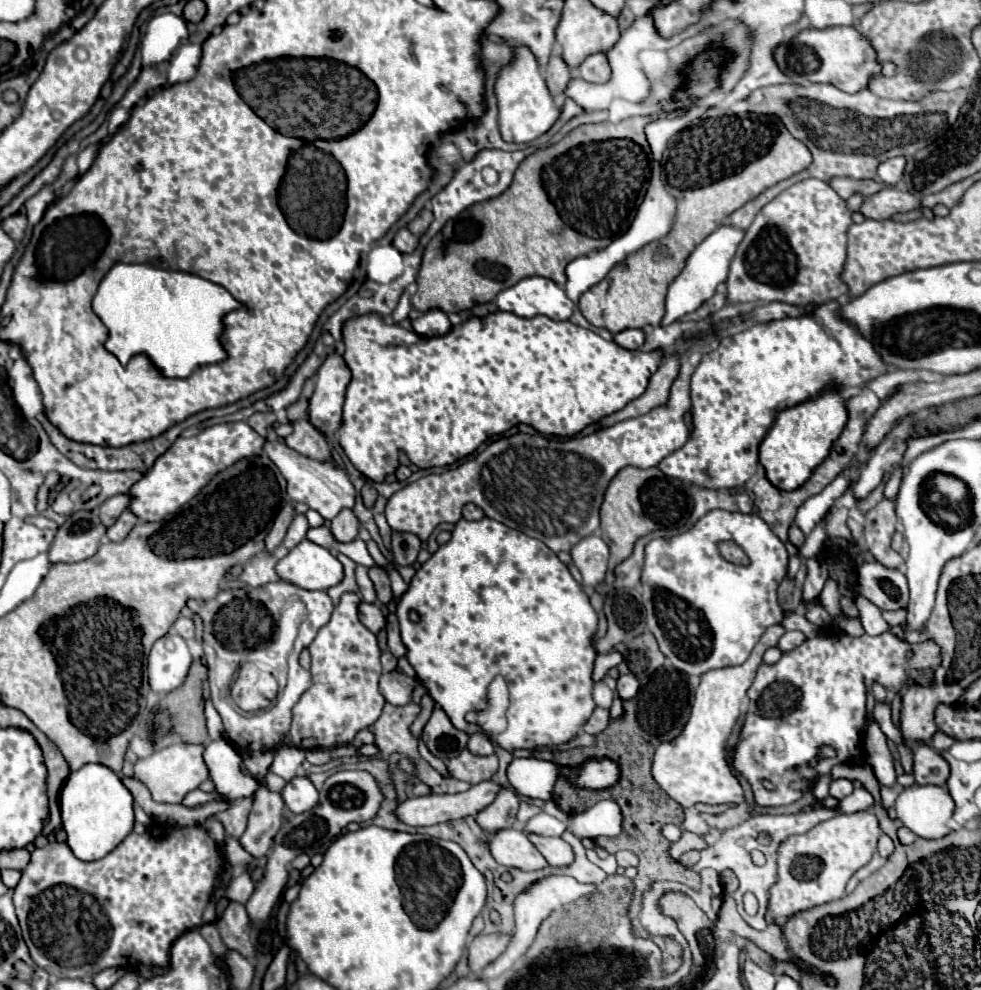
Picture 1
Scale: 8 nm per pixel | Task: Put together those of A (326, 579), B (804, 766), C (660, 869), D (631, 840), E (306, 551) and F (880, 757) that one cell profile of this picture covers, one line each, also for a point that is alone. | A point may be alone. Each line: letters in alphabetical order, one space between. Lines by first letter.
A E
B
C D
F

